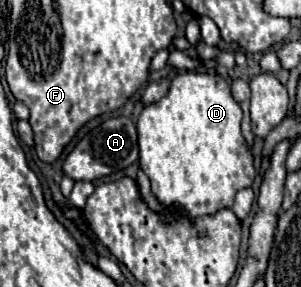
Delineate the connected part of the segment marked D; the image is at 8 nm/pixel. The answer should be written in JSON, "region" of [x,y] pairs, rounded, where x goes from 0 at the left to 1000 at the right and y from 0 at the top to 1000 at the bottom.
{"region":[[[611,251],[585,258],[565,286],[558,328],[512,362],[478,369],[452,446],[465,516],[465,585],[505,634],[505,669],[538,718],[585,718],[631,760],[711,746],[731,725],[764,725],[791,662],[837,648],[850,592],[831,516],[797,460],[804,383],[764,328],[757,286],[711,258]]]}

